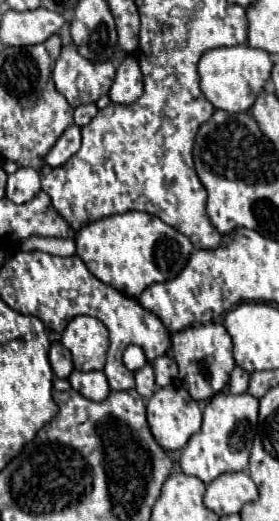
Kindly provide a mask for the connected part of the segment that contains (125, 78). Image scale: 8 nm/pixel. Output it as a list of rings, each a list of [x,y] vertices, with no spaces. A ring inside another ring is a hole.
[[[129,54],[117,68],[117,74],[109,90],[109,98],[113,104],[131,104],[141,96],[141,90],[141,70],[137,66],[137,58]]]

